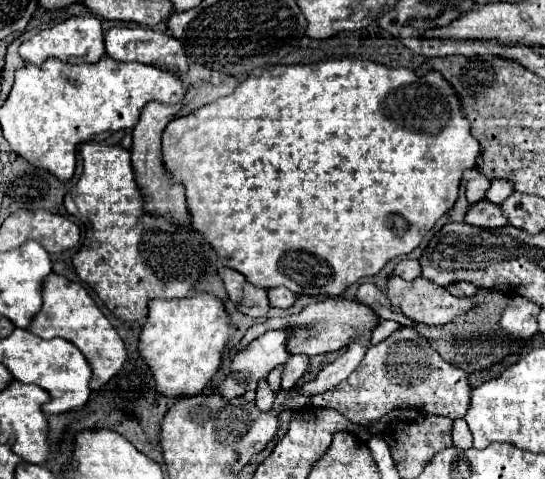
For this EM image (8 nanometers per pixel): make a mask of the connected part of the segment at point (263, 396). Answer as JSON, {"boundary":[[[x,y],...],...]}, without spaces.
{"boundary":[[[260,381],[258,389],[256,389],[256,407],[262,409],[262,411],[268,411],[268,409],[272,407],[276,395],[278,395],[278,393],[272,393],[272,389],[268,387],[266,381]]]}

